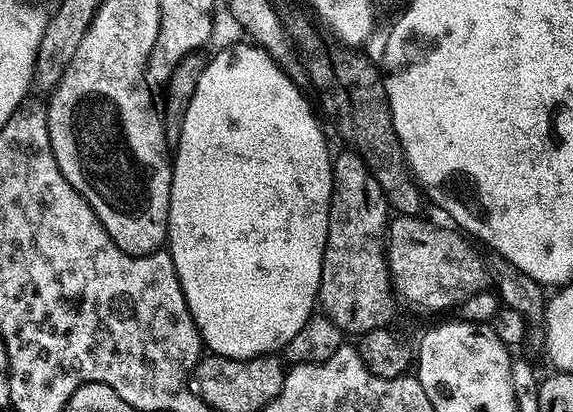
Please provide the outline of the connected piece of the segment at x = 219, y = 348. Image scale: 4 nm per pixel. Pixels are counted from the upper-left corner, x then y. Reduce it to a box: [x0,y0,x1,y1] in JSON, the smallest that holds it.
[166,45,333,359]

